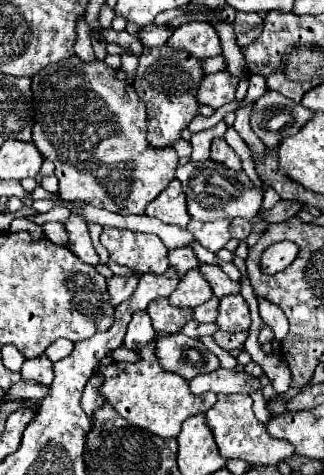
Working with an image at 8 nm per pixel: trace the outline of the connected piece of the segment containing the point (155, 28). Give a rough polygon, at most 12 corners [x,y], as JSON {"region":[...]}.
{"region":[[168,25],[142,27],[138,37],[146,47],[162,47],[170,39]]}

